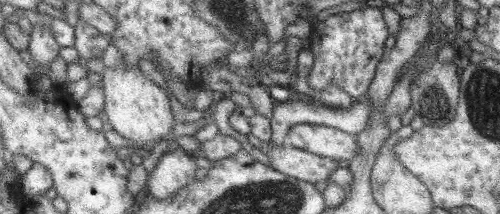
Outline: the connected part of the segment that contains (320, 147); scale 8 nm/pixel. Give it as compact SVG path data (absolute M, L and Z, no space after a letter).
M295 124L287 132L287 144L338 161L347 160L358 155L355 136L341 132L329 126L319 124Z

